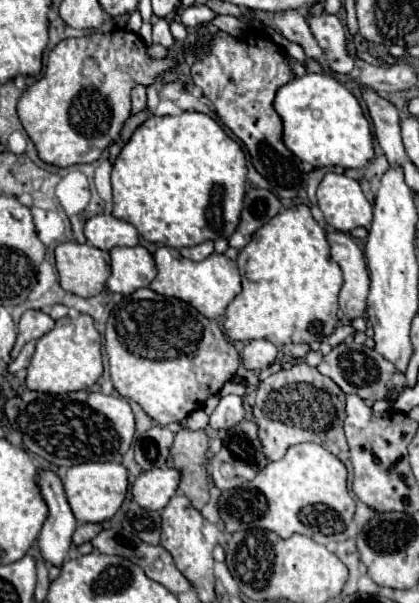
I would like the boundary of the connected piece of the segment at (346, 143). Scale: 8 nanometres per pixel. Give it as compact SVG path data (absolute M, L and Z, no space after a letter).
M307 73L283 85L275 97L275 109L283 119L283 143L301 161L313 167L343 167L361 169L367 167L373 153L371 123L363 115L363 109L355 95L335 77L327 73Z

